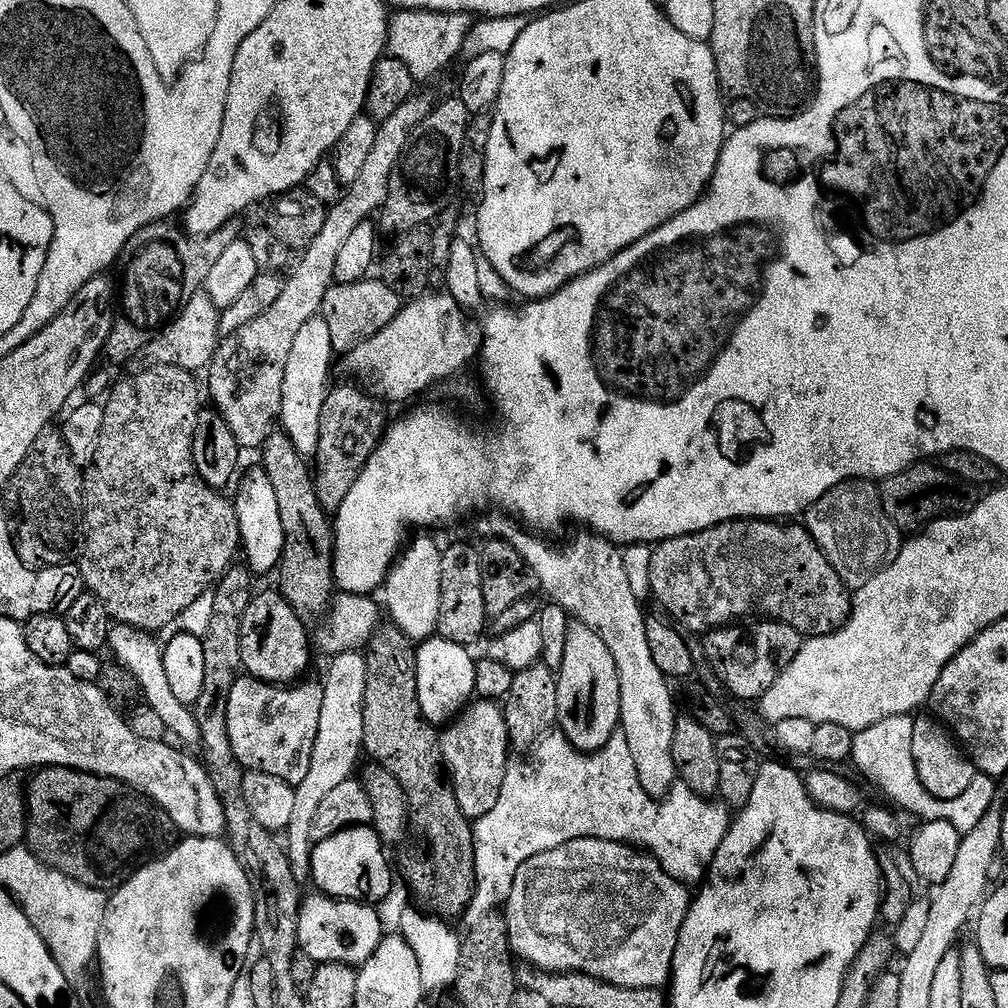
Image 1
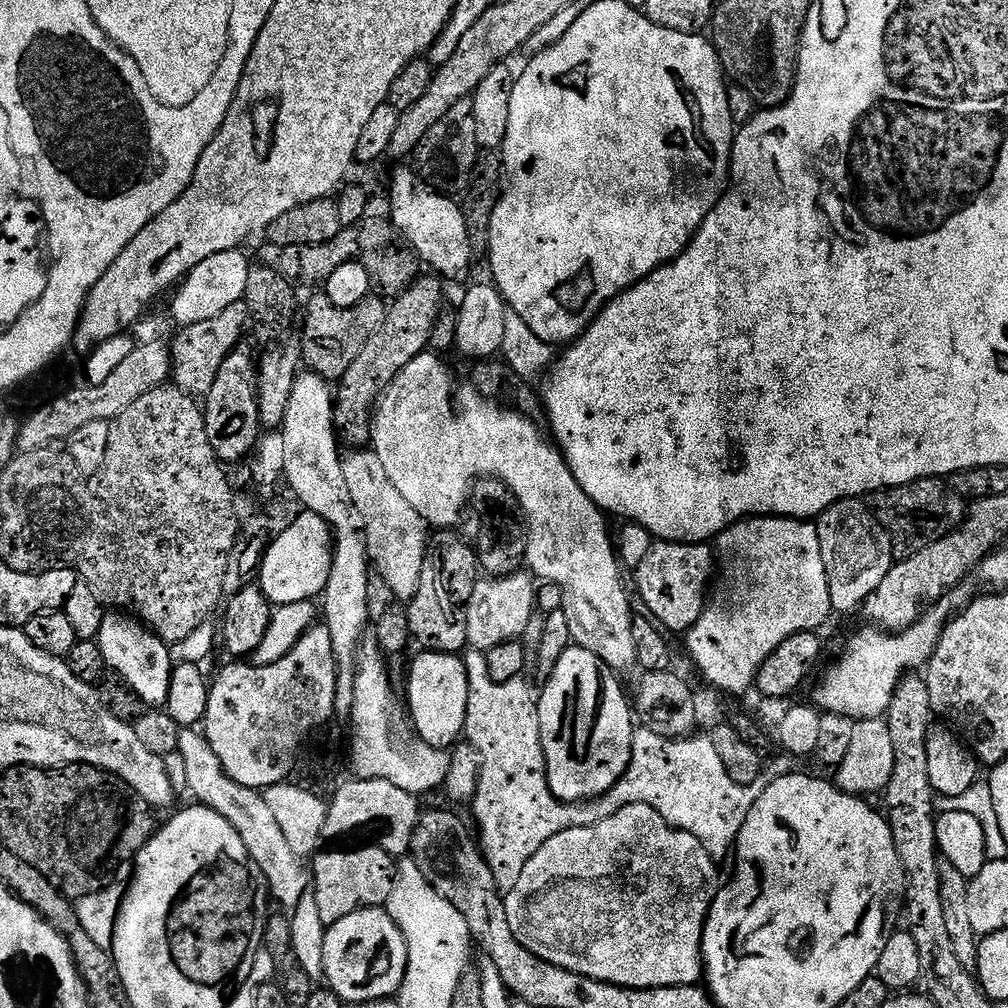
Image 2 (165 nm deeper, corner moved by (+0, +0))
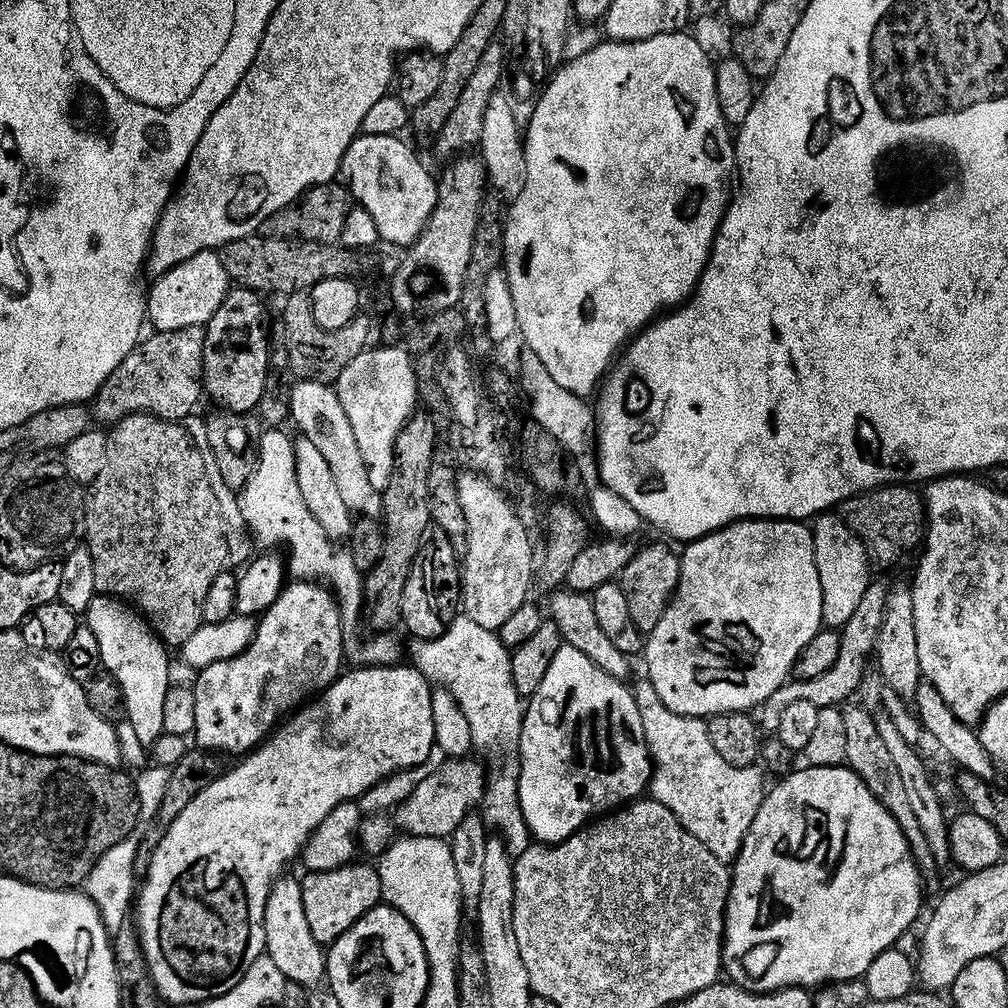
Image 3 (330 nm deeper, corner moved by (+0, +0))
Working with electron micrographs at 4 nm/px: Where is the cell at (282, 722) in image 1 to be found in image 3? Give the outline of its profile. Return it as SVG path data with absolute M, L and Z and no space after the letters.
M289 583L272 608L259 617L252 645L238 658L199 673L194 687L195 743L203 751L225 757L243 758L255 752L281 721L340 679L346 663L345 643L340 606L333 593L319 583Z

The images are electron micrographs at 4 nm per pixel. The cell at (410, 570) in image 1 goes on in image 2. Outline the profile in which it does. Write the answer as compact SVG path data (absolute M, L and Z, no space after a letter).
M352 450L343 457L343 461L350 498L358 514L362 514L371 567L375 575L386 578L390 590L394 590L400 600L411 602L420 585L422 566L428 556L429 525L425 524L418 510L398 494L376 452Z

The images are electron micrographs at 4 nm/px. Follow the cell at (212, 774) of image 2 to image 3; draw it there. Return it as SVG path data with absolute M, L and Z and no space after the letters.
M285 875L276 881L266 910L265 953L282 970L289 985L301 984L304 988L316 988L325 983L328 974L328 958L325 945L319 944L310 934L310 921L306 919L306 905L302 903L302 886L297 877Z

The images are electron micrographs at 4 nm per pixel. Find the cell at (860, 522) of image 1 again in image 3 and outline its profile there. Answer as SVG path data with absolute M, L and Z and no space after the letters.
M821 515L812 528L812 537L814 538L814 554L818 562L818 578L822 578L824 628L843 630L850 622L850 618L854 618L858 605L862 603L862 594L866 594L868 589L870 557L864 548L864 543L854 535L850 526L839 515Z

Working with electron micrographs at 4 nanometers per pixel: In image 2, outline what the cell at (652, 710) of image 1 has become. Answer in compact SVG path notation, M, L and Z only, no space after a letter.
M425 350L392 379L380 397L372 417L371 451L378 454L398 494L402 494L402 498L418 510L425 524L436 530L457 527L460 511L470 504L470 486L477 480L501 480L516 495L516 501L524 512L528 538L526 564L531 575L537 581L556 583L561 587L564 599L562 610L566 614L566 622L570 622L573 645L590 650L590 654L603 660L613 670L635 669L634 617L622 590L619 577L622 565L618 559L617 545L613 537L612 540L608 537L609 521L605 513L589 498L586 490L578 486L559 447L553 446L549 437L544 437L523 412L511 407L503 408L500 404L503 403L477 392L471 383L465 382L461 388L456 388L451 370L432 350Z

